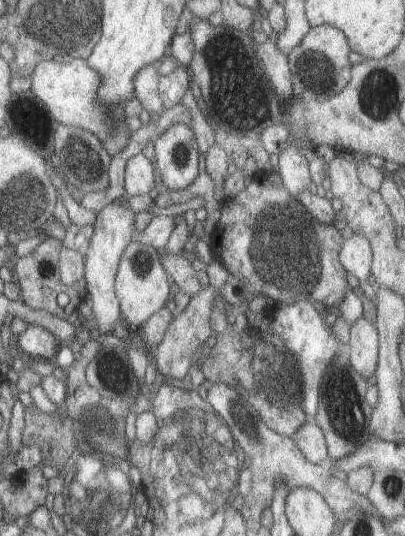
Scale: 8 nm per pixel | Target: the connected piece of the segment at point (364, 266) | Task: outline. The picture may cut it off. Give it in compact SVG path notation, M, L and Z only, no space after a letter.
M353 233L353 237L349 237L343 243L339 251L339 261L351 275L357 277L361 287L365 287L371 273L371 265L373 265L373 247L369 239Z

